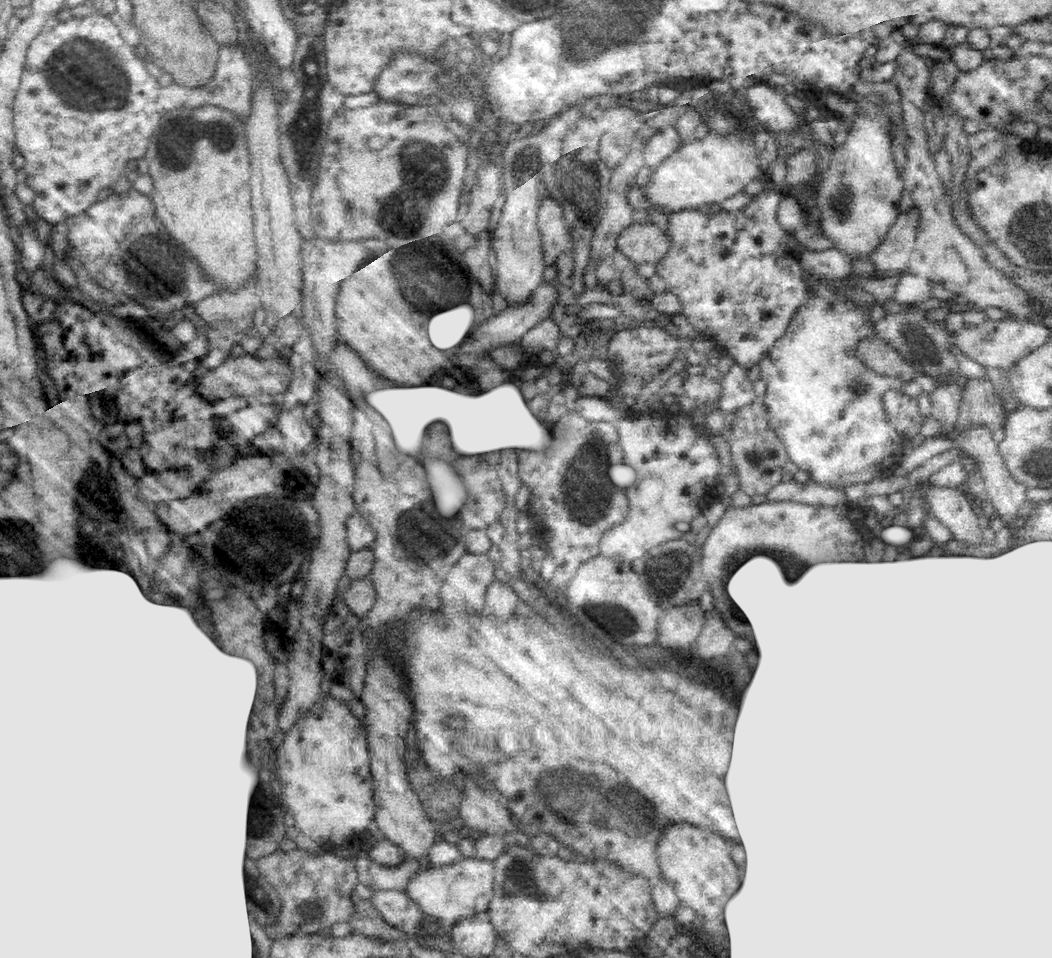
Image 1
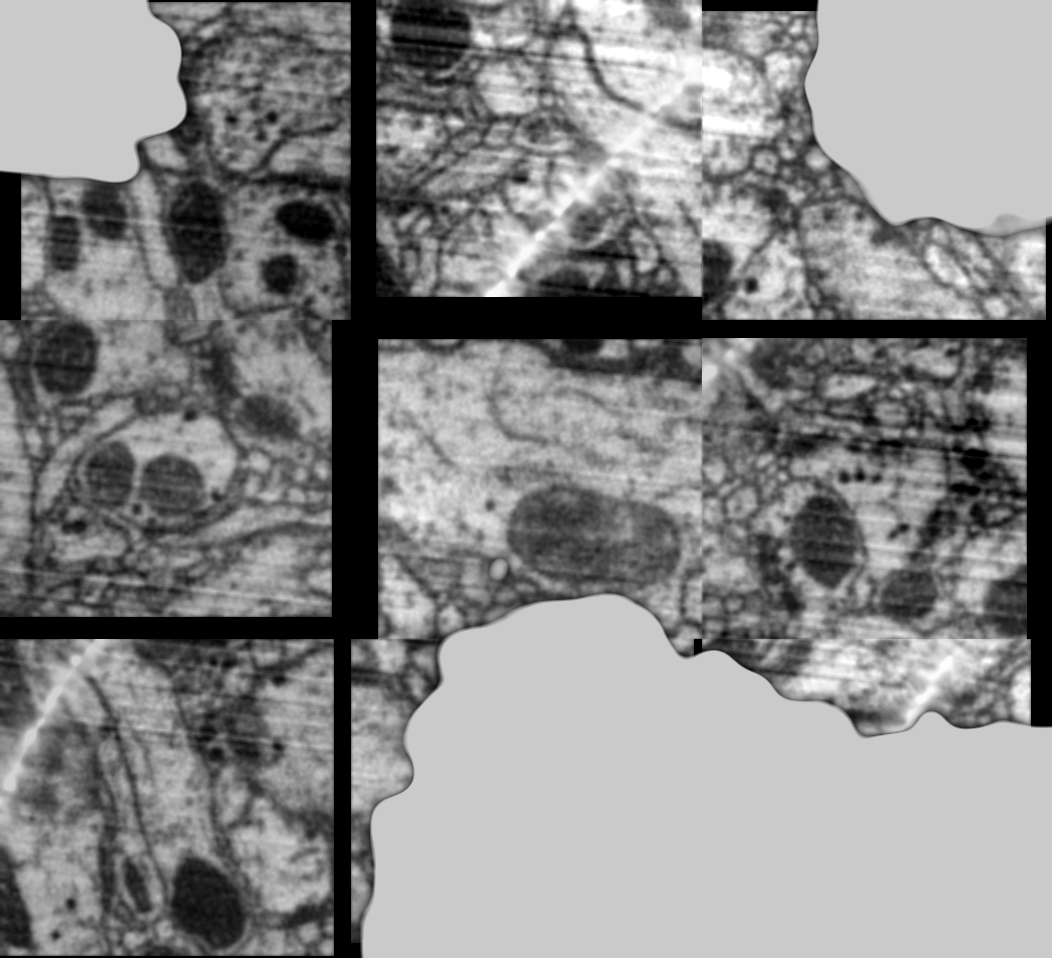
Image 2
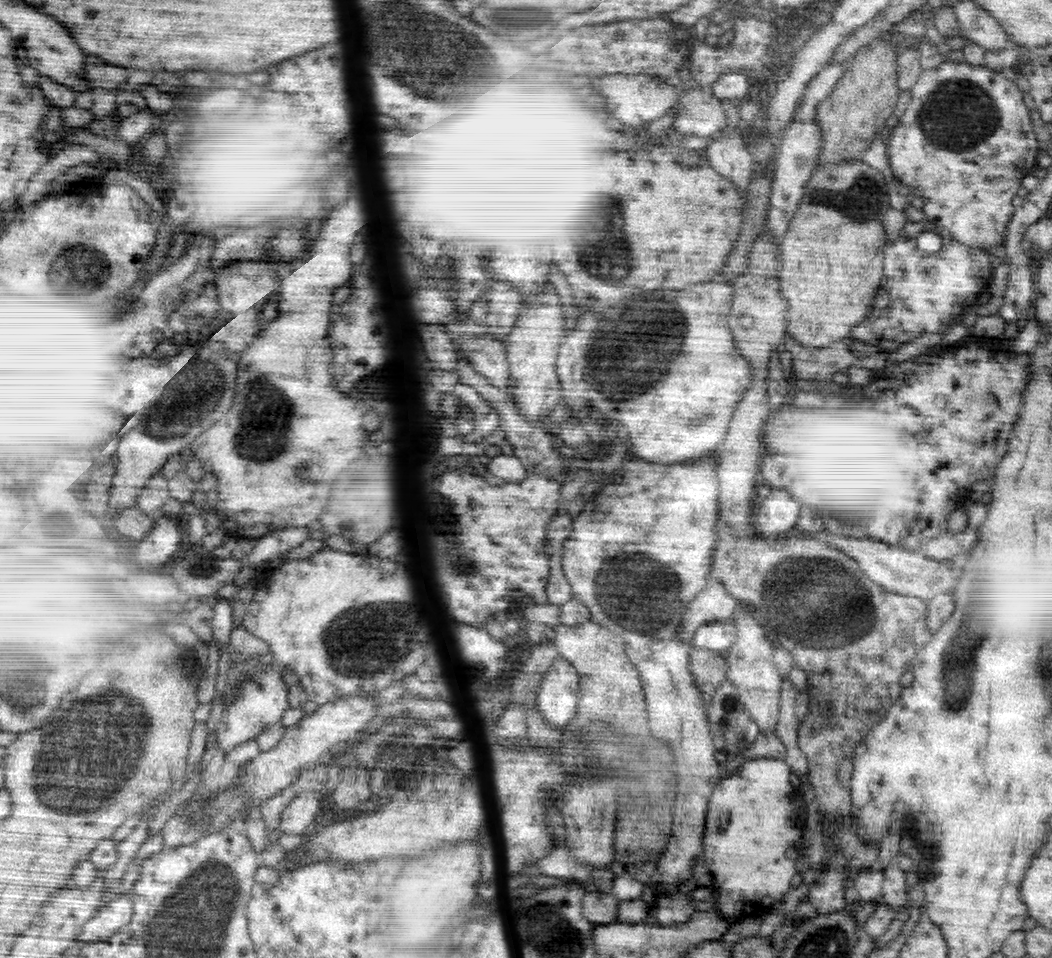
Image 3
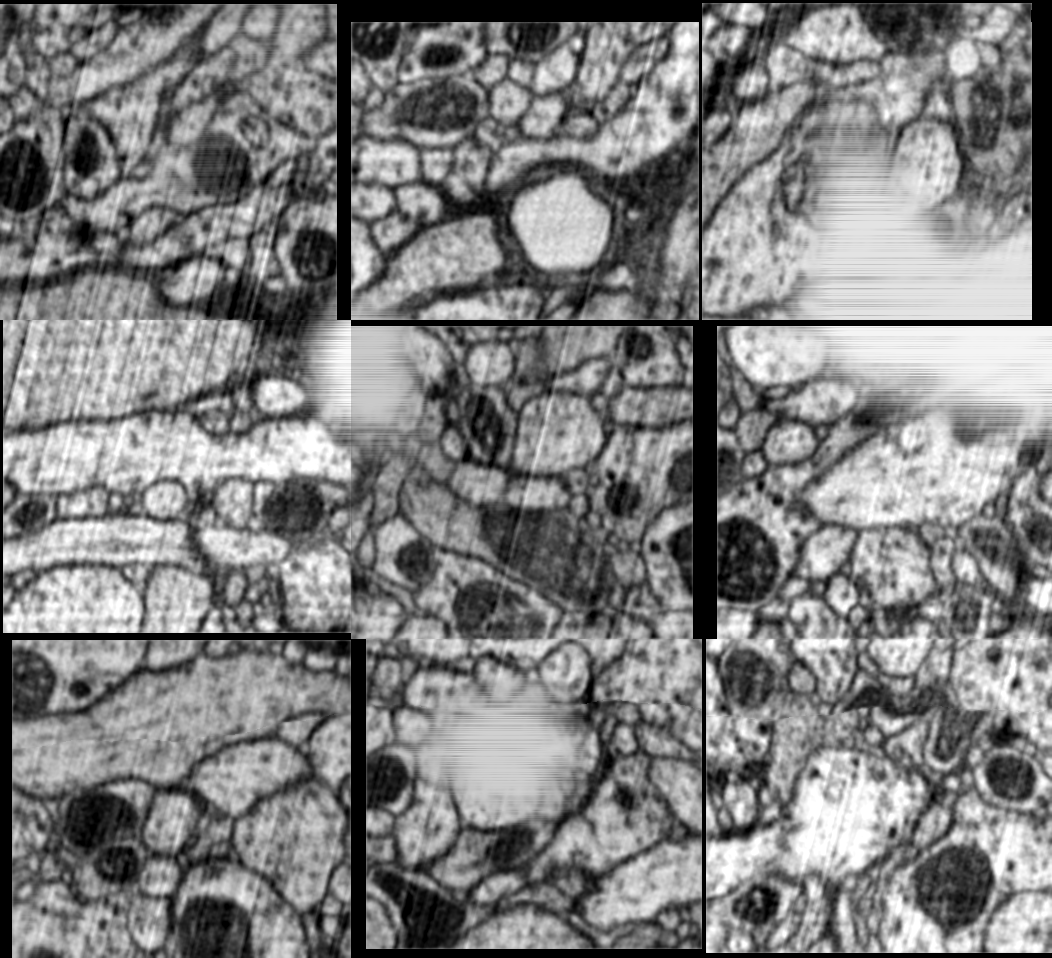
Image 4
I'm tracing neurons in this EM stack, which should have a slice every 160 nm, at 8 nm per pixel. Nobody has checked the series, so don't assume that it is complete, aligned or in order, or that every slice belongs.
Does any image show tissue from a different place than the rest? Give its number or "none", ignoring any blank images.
4

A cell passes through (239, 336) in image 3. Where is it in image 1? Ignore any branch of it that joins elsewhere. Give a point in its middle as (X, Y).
(894, 253)

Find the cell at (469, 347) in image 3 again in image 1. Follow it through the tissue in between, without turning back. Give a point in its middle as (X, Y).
(504, 328)

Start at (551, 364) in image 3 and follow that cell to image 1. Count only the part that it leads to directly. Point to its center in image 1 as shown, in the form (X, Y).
(521, 263)

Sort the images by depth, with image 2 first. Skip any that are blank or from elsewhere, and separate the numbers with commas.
2, 1, 3

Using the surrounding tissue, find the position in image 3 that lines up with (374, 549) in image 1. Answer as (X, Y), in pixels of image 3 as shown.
(696, 610)

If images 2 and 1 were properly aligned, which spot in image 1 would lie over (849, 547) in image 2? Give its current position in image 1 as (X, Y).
(615, 498)

